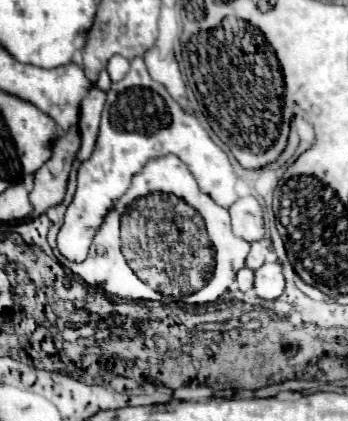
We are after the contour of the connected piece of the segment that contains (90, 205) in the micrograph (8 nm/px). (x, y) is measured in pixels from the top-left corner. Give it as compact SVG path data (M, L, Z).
M134 58L128 74L120 82L114 82L108 90L98 142L92 156L80 164L78 190L66 210L64 226L58 232L58 250L68 260L82 262L104 216L112 212L120 196L124 196L130 188L132 176L140 172L148 160L156 160L166 154L176 154L182 162L186 162L188 168L192 168L200 188L210 194L216 204L230 208L236 202L238 178L226 152L212 142L196 116L184 112L180 104L170 98L164 86L150 78L144 60Z

